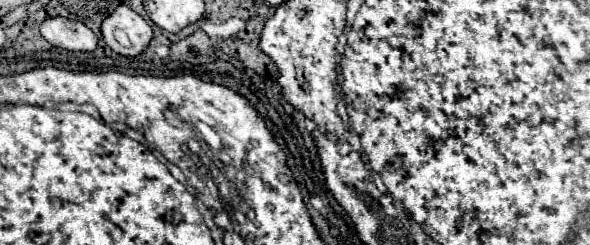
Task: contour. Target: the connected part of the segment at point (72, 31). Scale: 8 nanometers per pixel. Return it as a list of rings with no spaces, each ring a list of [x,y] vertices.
[[[62,16],[46,18],[40,26],[40,32],[52,46],[60,46],[74,52],[92,52],[98,44],[96,34],[84,22]]]

